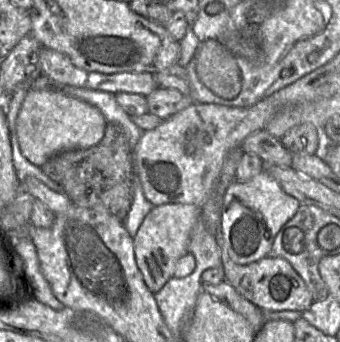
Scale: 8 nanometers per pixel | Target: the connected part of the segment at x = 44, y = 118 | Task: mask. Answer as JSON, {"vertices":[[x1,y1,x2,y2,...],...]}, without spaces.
{"vertices":[[29,89,16,119,16,133,22,154,36,166,64,151,87,149,98,144,107,121,95,106,68,96,60,89]]}

